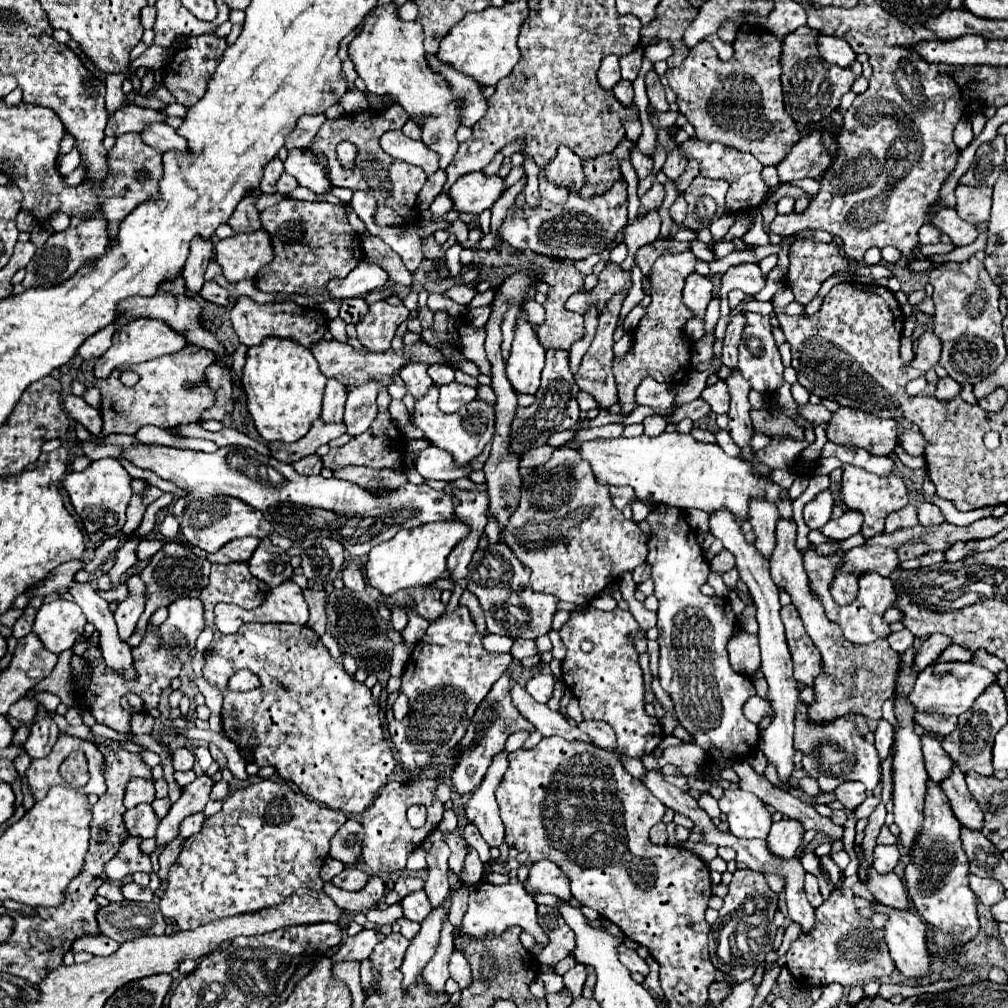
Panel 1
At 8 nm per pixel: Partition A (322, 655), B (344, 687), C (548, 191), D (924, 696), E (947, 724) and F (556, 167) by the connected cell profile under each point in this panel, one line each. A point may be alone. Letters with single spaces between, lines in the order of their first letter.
A B
C
D
E
F

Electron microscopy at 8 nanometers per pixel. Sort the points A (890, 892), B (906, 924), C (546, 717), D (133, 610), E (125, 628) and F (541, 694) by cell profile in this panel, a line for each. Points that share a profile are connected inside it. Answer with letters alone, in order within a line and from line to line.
A
B
C
D E
F

